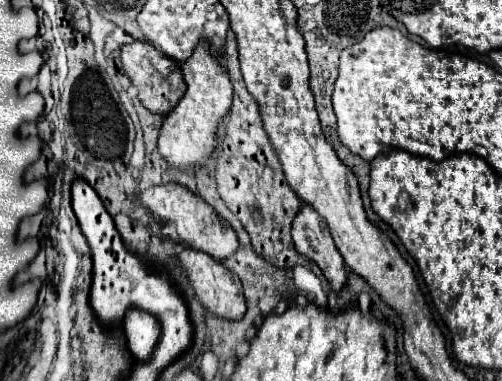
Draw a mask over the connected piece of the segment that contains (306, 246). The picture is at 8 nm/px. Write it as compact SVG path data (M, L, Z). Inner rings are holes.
M303 204L301 212L293 220L293 242L299 254L307 256L321 268L331 290L341 292L347 284L343 256L333 244L325 220L309 204Z

